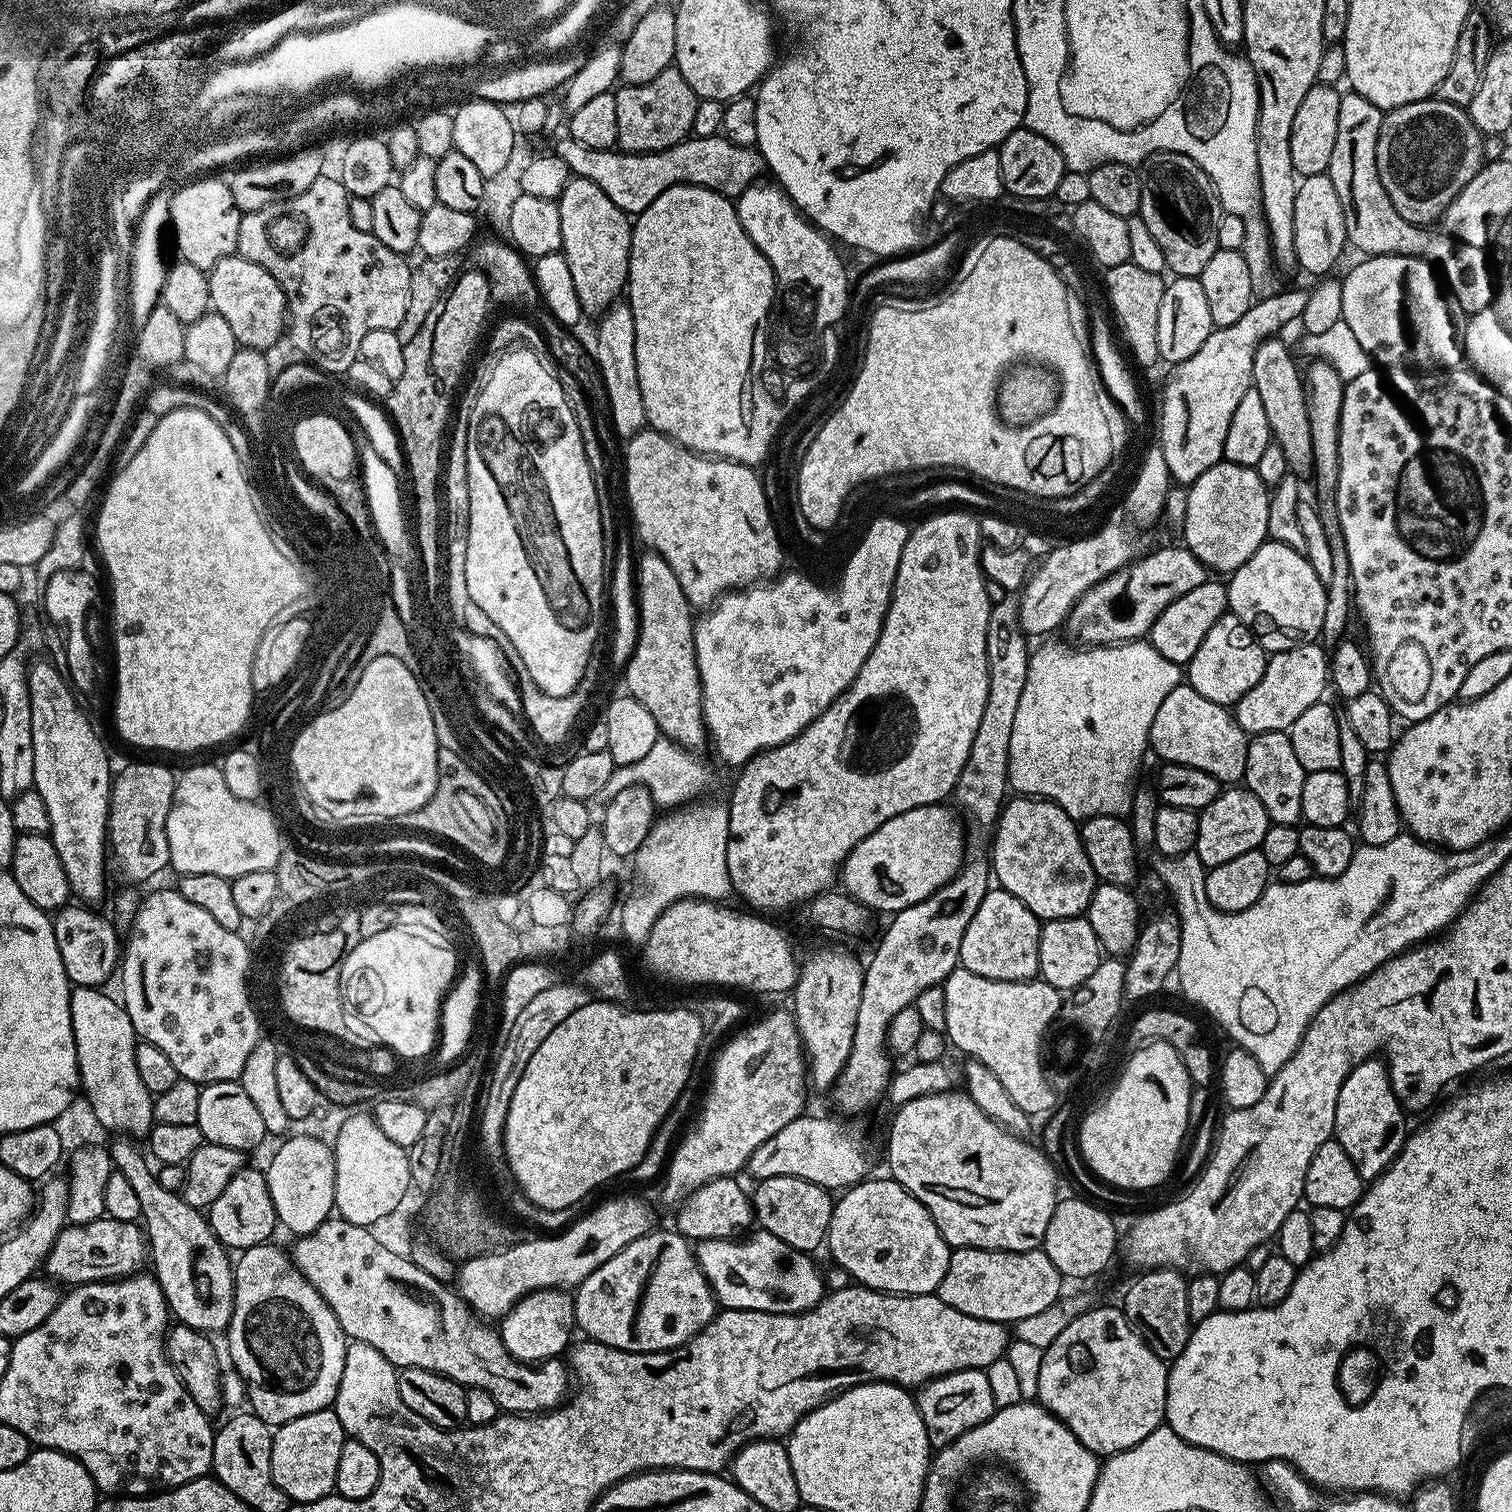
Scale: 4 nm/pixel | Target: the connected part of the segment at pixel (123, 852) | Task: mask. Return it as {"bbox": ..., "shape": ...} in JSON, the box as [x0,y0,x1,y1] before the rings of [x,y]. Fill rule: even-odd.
{"bbox":[106,764,177,882],"shape":[[[128,764],[115,773],[108,802],[106,840],[128,882],[148,880],[169,867],[166,818],[170,814],[177,779],[177,773],[172,773],[164,764]]]}

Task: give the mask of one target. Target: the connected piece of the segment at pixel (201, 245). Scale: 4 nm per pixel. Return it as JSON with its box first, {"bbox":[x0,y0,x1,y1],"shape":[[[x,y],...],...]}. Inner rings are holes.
{"bbox":[170,178,241,270],"shape":[[[196,178],[193,179],[189,183],[185,183],[183,186],[176,188],[175,191],[171,193],[170,199],[172,201],[172,223],[170,225],[171,231],[176,232],[176,248],[180,251],[178,254],[180,260],[185,260],[186,262],[190,262],[194,266],[198,266],[199,268],[210,270],[220,261],[222,258],[226,258],[227,256],[233,255],[236,252],[236,243],[238,242],[238,226],[240,225],[241,211],[236,207],[236,203],[234,202],[234,198],[230,194],[230,190],[228,189],[227,183],[223,179],[221,180],[206,180],[208,178]]]}

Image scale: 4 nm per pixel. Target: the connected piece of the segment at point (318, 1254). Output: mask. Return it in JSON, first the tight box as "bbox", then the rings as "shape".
{"bbox":[290,1218,570,1416],"shape":[[[329,1218],[322,1222],[322,1226],[318,1226],[318,1230],[299,1237],[295,1243],[296,1245],[290,1248],[290,1255],[296,1264],[296,1269],[308,1279],[310,1286],[314,1286],[314,1290],[318,1290],[318,1294],[322,1294],[322,1298],[330,1306],[330,1310],[334,1310],[334,1314],[342,1326],[345,1337],[347,1337],[349,1341],[358,1344],[374,1346],[374,1350],[378,1350],[378,1354],[385,1356],[391,1364],[396,1365],[397,1369],[421,1368],[422,1370],[430,1370],[431,1372],[442,1374],[454,1382],[463,1384],[465,1389],[481,1388],[482,1390],[486,1390],[486,1394],[490,1394],[490,1398],[494,1398],[497,1409],[499,1409],[501,1413],[511,1414],[513,1416],[534,1416],[542,1412],[551,1412],[553,1408],[560,1407],[569,1395],[570,1372],[566,1367],[565,1361],[563,1364],[563,1359],[553,1358],[551,1360],[541,1360],[533,1364],[522,1360],[515,1360],[506,1350],[499,1331],[497,1331],[493,1325],[492,1328],[488,1325],[491,1323],[485,1322],[481,1317],[477,1316],[451,1287],[442,1286],[438,1281],[435,1281],[430,1274],[426,1274],[425,1270],[419,1269],[412,1260],[409,1258],[400,1258],[382,1246],[381,1243],[374,1239],[369,1227],[363,1228],[362,1226],[351,1224],[339,1218]]]}

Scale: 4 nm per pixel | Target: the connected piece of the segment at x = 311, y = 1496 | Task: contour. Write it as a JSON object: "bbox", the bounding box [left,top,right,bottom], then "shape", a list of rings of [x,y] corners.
{"bbox":[270,1408,345,1504],"shape":[[[323,1408],[314,1414],[302,1414],[302,1418],[294,1418],[273,1431],[270,1470],[274,1482],[288,1495],[289,1501],[297,1504],[313,1504],[324,1496],[333,1495],[338,1474],[338,1458],[342,1454],[345,1439],[342,1422],[338,1422],[338,1414],[332,1408]]]}

